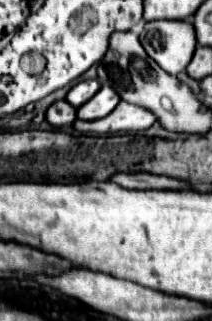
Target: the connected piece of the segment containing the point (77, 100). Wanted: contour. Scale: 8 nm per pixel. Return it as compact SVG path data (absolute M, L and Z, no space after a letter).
M81 80L81 82L77 82L77 84L67 92L65 100L67 100L71 106L79 108L79 106L83 106L91 96L95 96L99 88L101 88L101 84L99 84L97 80Z

